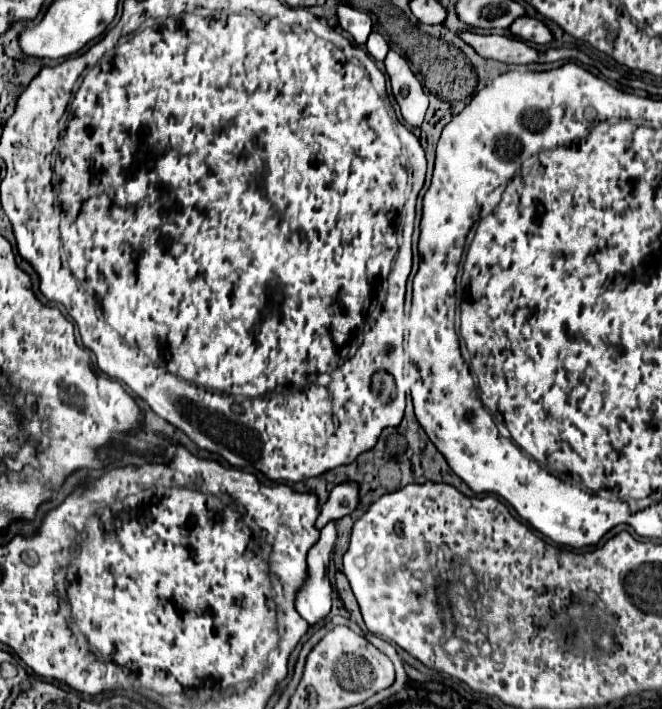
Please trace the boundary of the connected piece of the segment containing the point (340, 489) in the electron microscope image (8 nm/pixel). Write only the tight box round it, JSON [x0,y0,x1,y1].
[317,482,359,528]

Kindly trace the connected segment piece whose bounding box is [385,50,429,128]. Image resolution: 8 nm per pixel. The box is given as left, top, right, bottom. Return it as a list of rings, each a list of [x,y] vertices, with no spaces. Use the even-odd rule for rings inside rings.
[[[393,50],[385,58],[385,72],[391,80],[393,96],[399,104],[399,110],[401,110],[403,118],[411,126],[419,128],[423,124],[425,112],[429,108],[429,98],[427,98],[421,82],[411,72],[407,60]]]

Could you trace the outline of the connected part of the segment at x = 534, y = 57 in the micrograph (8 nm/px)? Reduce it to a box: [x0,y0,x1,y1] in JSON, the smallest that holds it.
[459,30,545,64]

